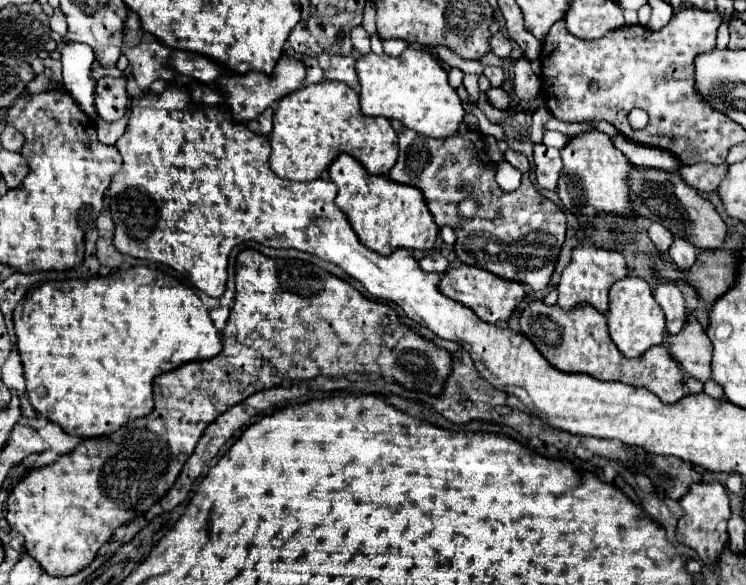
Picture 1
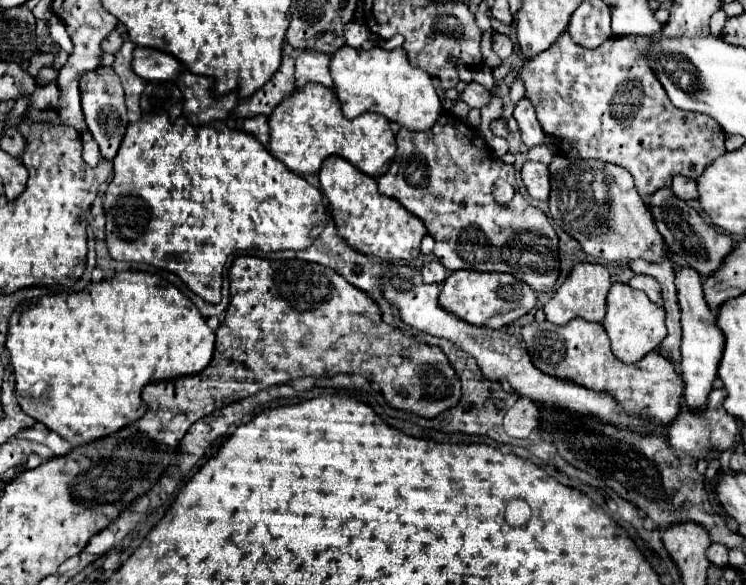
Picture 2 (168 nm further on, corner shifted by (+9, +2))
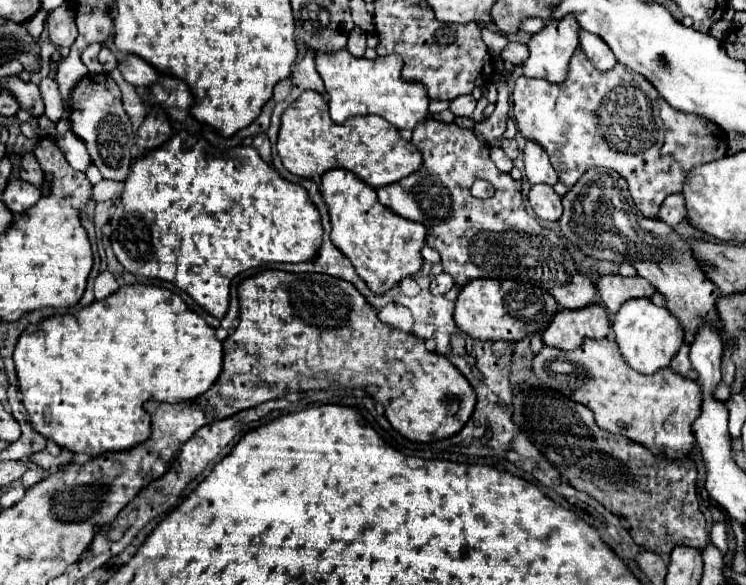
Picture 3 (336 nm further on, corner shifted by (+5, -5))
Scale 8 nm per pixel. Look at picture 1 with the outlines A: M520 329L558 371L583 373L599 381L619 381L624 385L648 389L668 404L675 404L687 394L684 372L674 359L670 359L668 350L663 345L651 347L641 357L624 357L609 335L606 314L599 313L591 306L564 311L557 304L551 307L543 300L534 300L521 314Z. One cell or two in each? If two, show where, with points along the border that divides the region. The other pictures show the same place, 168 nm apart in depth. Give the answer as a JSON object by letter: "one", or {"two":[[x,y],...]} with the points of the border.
{"A":"one"}

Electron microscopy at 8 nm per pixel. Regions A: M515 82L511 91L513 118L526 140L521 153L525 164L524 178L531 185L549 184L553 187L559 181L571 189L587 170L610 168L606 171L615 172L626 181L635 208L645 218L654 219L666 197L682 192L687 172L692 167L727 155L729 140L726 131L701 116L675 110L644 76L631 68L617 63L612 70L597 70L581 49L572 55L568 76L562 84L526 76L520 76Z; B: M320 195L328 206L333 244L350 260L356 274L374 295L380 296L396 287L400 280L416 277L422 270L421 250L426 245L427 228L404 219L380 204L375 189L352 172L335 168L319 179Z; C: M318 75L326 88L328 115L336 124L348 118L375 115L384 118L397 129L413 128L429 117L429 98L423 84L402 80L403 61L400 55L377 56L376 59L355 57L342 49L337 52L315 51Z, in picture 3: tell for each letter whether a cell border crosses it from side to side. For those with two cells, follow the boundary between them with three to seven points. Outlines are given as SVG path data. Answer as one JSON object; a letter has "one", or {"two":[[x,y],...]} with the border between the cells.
{"A":{"two":[[526,141],[535,141],[547,153],[548,159],[559,180]]},"B":"one","C":"one"}

